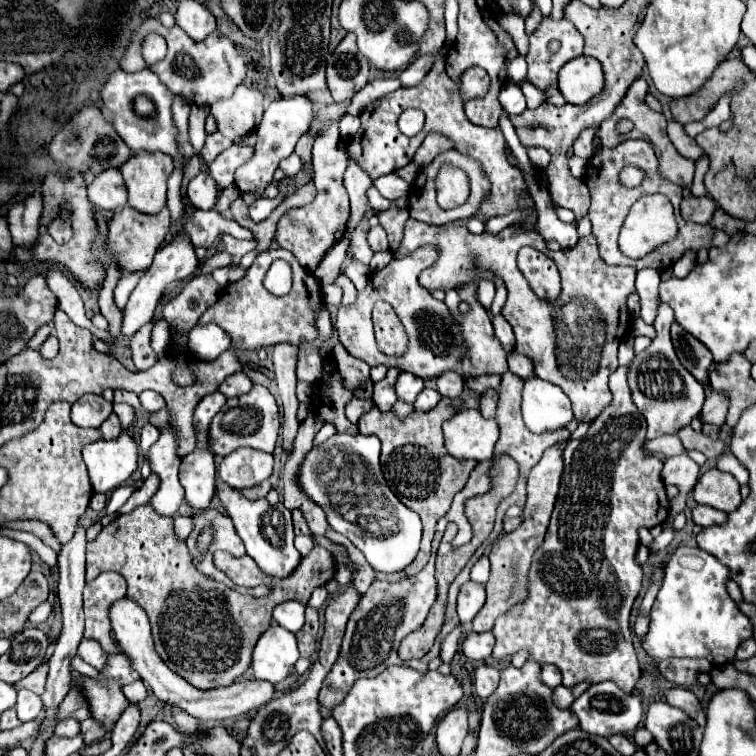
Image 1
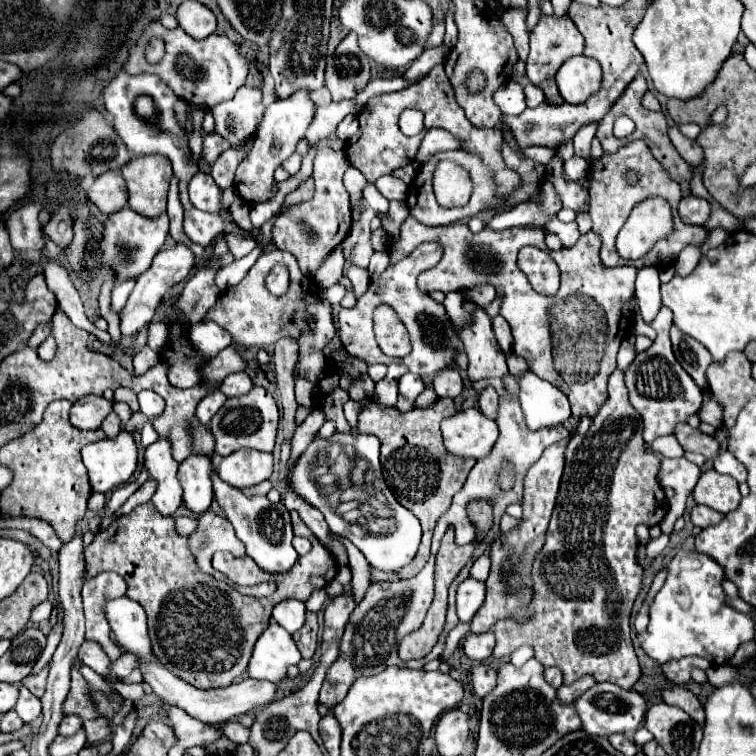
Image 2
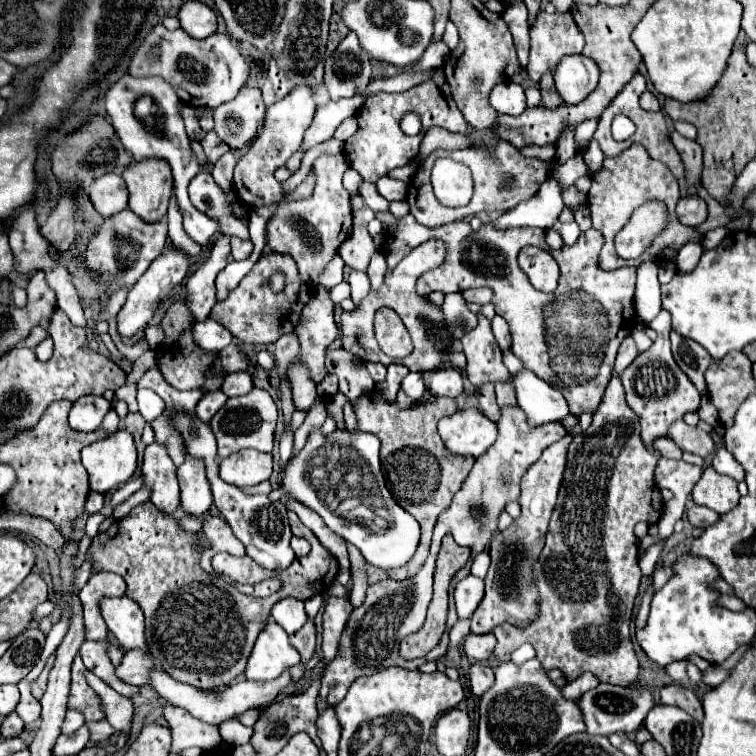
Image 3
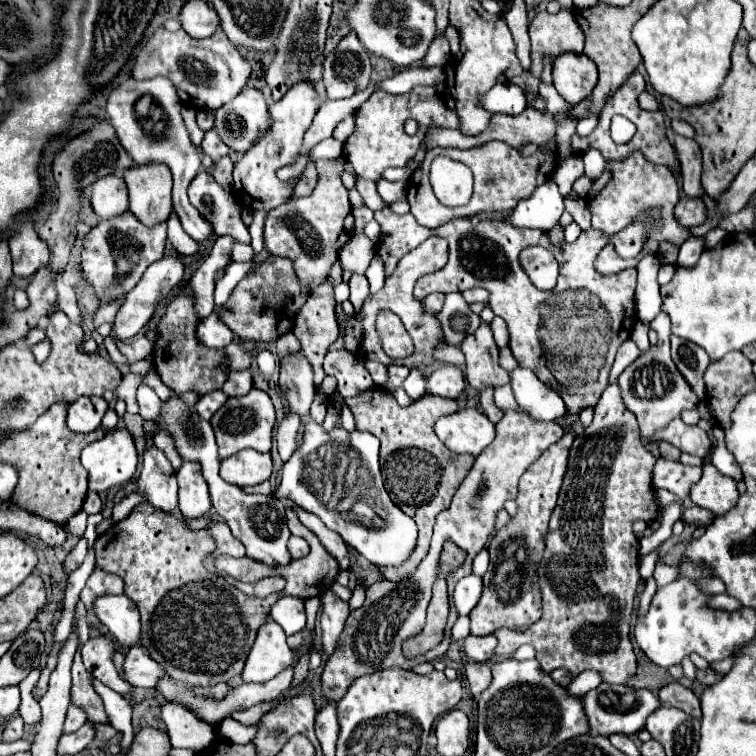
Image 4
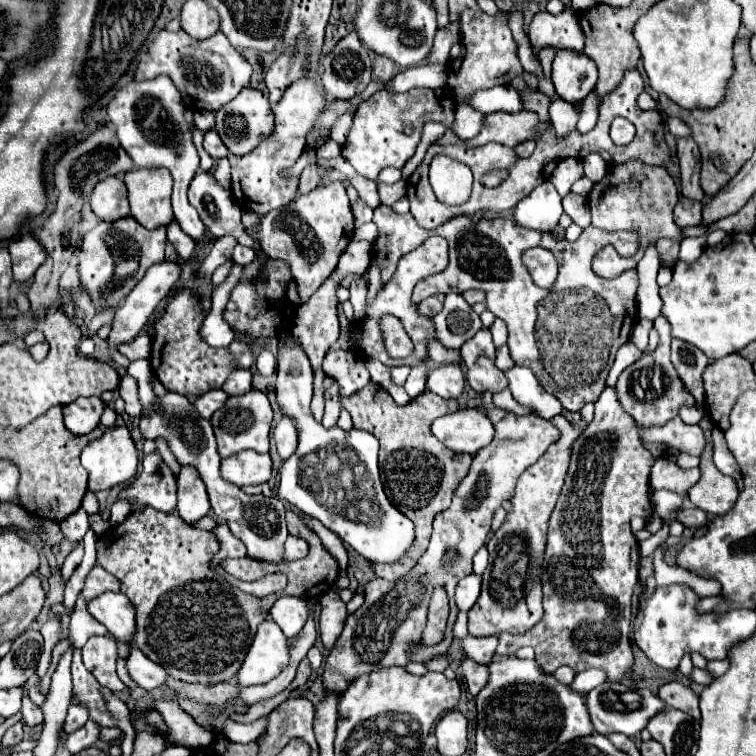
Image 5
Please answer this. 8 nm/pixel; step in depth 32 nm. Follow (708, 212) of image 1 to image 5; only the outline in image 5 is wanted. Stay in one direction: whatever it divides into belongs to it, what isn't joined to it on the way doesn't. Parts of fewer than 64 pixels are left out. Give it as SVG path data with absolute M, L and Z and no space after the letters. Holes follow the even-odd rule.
M680 198L676 208L674 208L674 222L680 228L698 226L700 224L700 212L702 212L702 204L700 202Z

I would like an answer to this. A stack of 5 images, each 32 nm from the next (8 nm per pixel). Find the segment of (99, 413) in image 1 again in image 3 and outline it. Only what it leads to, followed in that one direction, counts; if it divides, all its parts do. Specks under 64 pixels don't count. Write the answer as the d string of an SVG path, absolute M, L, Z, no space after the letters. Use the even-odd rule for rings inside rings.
M84 396L76 400L68 414L68 424L78 432L92 432L102 424L102 418L110 410L110 402L102 396Z

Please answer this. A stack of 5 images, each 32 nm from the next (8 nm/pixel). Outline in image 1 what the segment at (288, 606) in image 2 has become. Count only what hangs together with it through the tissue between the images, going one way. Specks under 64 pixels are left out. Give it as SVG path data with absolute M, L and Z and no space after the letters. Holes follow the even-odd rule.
M288 600L288 602L282 602L274 608L274 620L286 628L288 632L296 634L302 626L304 626L304 604L296 602L296 600Z

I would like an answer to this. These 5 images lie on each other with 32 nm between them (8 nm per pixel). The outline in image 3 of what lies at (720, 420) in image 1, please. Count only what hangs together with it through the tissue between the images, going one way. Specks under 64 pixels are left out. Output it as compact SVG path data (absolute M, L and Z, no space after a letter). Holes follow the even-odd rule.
M708 398L702 400L700 408L698 408L698 416L700 420L708 422L710 426L718 426L718 418L716 418L716 408L712 408L712 402Z

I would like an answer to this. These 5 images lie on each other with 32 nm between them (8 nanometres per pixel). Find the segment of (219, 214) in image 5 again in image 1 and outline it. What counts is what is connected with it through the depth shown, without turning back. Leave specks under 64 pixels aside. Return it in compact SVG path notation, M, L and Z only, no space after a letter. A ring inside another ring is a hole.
M200 172L188 182L188 198L198 210L214 210L218 202L218 186L210 174Z

